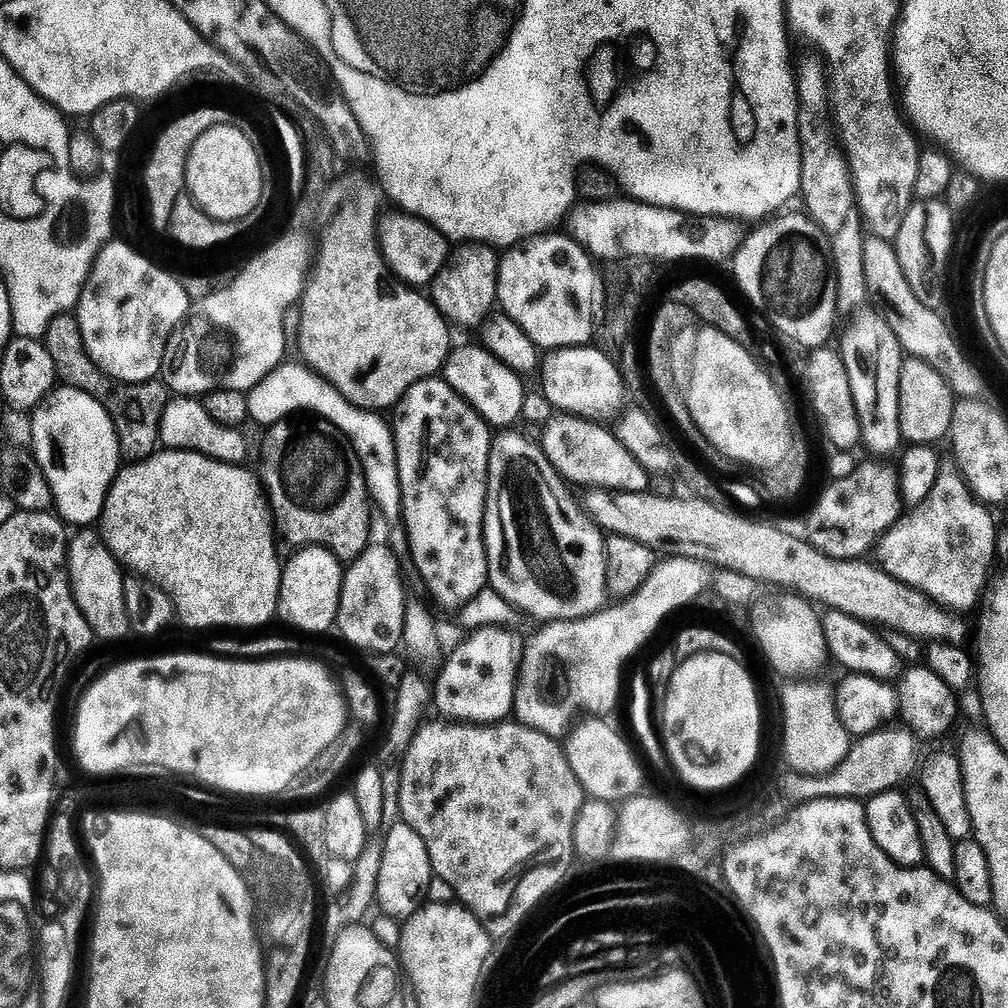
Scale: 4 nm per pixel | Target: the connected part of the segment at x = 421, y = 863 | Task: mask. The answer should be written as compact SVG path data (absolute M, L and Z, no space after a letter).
M397 822L391 825L384 834L384 838L382 837L382 866L378 873L375 903L383 915L392 916L394 919L403 922L409 916L413 916L425 903L428 887L434 875L430 862L430 850L426 850L426 842L422 842L418 830L414 830L409 824Z

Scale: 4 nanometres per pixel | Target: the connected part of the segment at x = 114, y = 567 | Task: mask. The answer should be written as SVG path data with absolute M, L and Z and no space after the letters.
M80 530L68 542L68 577L72 580L72 593L78 602L78 610L86 618L93 637L116 644L132 632L130 614L126 614L126 594L124 593L125 573L119 562L104 545L99 531Z

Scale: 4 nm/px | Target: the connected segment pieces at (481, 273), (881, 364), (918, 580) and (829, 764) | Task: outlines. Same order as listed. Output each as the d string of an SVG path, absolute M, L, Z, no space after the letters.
M464 242L460 248L451 253L444 268L432 280L430 299L437 310L444 315L445 320L453 325L461 324L464 328L472 328L483 323L484 317L493 307L497 307L496 291L498 290L498 270L500 256L497 249L487 244Z
M864 306L856 313L858 314L849 322L848 329L840 336L838 351L844 360L846 374L850 374L850 394L854 394L863 447L868 447L876 455L873 457L886 458L886 455L896 447L899 449L902 444L898 394L906 353L898 338L894 338L894 330L890 330L875 307Z
M941 471L927 498L881 536L874 556L886 574L921 592L941 609L957 614L973 611L989 583L988 571L996 560L996 524L959 471L951 471Z
M788 686L784 692L784 756L788 759L787 767L799 772L805 778L831 774L848 754L850 737L842 726L840 716L836 713L834 692L829 688L808 688L812 686Z

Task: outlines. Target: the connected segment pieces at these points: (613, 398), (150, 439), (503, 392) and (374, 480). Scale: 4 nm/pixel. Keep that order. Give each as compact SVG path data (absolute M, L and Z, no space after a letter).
M593 345L578 348L554 348L545 356L548 357L545 360L543 357L538 364L538 377L540 376L538 388L546 398L550 398L552 407L557 413L595 420L606 420L610 414L614 416L619 413L624 400L624 376L599 348Z
M65 314L54 318L46 326L42 342L54 358L56 379L61 385L77 388L90 398L102 402L106 414L114 422L114 430L118 434L120 454L125 461L135 462L145 460L154 455L161 447L160 427L162 426L162 410L166 410L170 393L167 384L159 379L127 384L114 377L106 375L90 358L82 338L82 326L76 321L75 315Z
M483 346L453 347L447 362L444 363L442 376L451 388L493 429L508 430L515 420L521 419L522 402L526 391L526 385L520 381L523 380L521 373L510 370L487 348Z
M285 362L271 371L258 386L247 393L249 419L255 424L269 428L279 421L297 414L309 414L331 422L342 430L352 443L363 466L364 481L367 482L369 501L377 510L378 519L373 521L371 543L385 544L396 525L401 521L401 480L398 474L396 438L392 435L391 425L379 413L354 407L332 383L317 375L307 365Z

